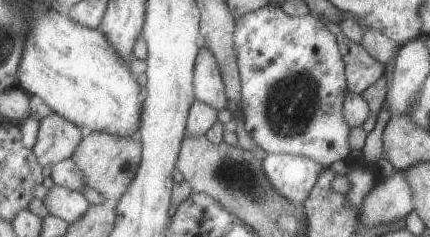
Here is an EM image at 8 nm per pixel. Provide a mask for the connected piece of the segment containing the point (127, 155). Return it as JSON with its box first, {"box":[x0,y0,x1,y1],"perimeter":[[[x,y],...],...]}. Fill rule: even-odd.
{"box":[72,132,144,207],"perimeter":[[[90,132],[84,136],[72,158],[85,172],[86,184],[105,196],[106,204],[115,207],[128,192],[137,176],[144,153],[144,143],[138,135],[123,138],[107,132]]]}

